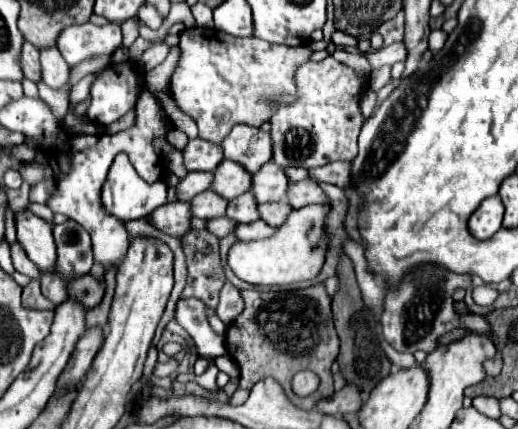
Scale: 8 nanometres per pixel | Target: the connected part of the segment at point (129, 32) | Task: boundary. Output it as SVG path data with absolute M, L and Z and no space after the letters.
M135 16L127 20L121 28L123 28L123 46L127 46L127 48L129 48L129 46L131 46L139 36L137 17Z

